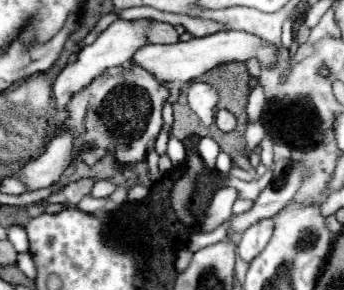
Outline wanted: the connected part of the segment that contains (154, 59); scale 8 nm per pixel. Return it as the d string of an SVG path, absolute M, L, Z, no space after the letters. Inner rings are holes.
M221 31L213 33L201 39L191 39L187 43L179 41L173 45L145 45L143 49L137 49L131 57L131 65L139 65L141 69L147 69L149 73L155 73L159 81L179 81L179 83L191 83L193 79L201 77L205 71L231 63L231 61L247 61L251 57L257 57L263 65L271 67L275 63L277 49L263 43L259 37L243 33L243 31Z

